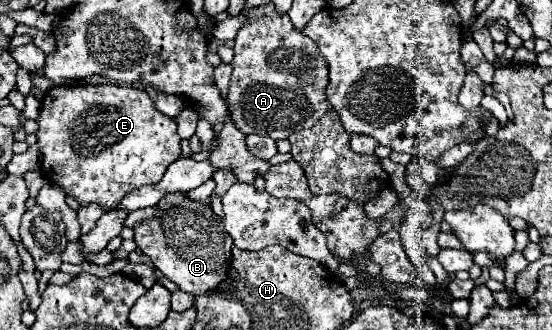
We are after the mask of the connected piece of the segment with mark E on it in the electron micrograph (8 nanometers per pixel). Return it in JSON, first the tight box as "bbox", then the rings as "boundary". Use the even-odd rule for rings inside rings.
{"bbox":[38,85,180,211],"boundary":[[[60,85],[60,87],[52,87],[44,97],[42,97],[42,113],[40,113],[40,119],[38,119],[38,147],[40,147],[40,153],[42,153],[42,171],[46,175],[46,179],[50,183],[56,183],[60,185],[66,195],[74,197],[80,205],[88,205],[88,203],[98,203],[104,211],[112,211],[120,199],[142,187],[142,185],[150,185],[150,183],[158,183],[164,175],[164,171],[168,169],[168,165],[172,161],[176,161],[180,157],[180,137],[176,133],[176,121],[164,113],[160,113],[156,107],[154,107],[154,101],[150,99],[150,95],[146,91],[138,91],[138,89],[128,89],[128,87],[116,87],[116,85]]]}

